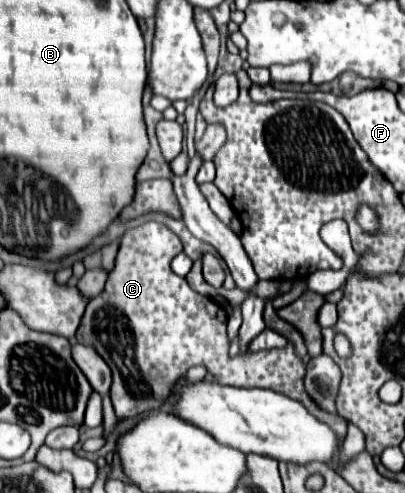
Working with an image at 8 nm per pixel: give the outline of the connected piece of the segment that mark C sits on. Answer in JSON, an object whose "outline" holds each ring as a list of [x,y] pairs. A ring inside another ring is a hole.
{"outline":[[[146,223],[126,231],[106,289],[86,305],[86,313],[78,327],[78,343],[94,347],[112,369],[110,397],[116,415],[124,419],[160,409],[176,379],[186,375],[190,367],[204,365],[222,385],[264,387],[304,403],[316,419],[338,435],[340,453],[346,421],[340,415],[328,415],[312,405],[302,383],[306,369],[302,361],[296,359],[292,345],[288,343],[286,349],[248,353],[232,359],[228,355],[226,311],[210,297],[192,291],[188,281],[170,269],[174,251],[182,251],[182,243],[160,223]]]}

